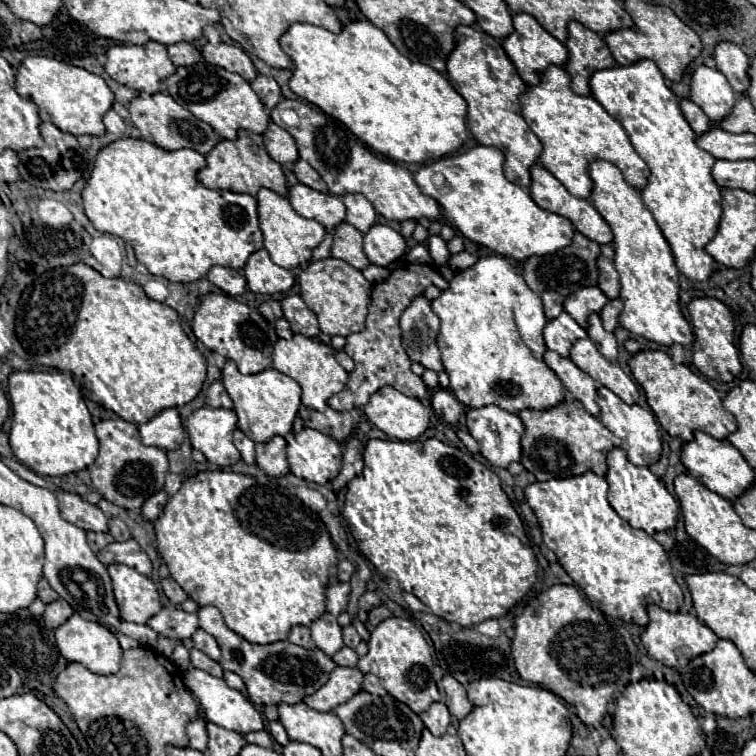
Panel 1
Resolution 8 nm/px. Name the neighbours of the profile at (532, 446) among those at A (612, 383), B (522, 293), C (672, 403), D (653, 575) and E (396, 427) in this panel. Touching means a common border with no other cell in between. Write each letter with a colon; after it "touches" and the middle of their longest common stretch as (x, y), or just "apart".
A: apart
B: touches (543, 409)
C: apart
D: touches (573, 475)
E: apart

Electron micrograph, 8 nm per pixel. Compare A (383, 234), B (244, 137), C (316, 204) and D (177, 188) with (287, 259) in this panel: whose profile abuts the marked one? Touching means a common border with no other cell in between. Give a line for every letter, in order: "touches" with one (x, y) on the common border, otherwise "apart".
A: apart
B: touches (271, 190)
C: touches (305, 217)
D: touches (258, 222)

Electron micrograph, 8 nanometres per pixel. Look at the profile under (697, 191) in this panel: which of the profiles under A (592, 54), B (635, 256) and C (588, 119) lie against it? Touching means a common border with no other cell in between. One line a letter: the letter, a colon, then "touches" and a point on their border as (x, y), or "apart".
A: touches (595, 71)
B: touches (660, 231)
C: touches (628, 137)

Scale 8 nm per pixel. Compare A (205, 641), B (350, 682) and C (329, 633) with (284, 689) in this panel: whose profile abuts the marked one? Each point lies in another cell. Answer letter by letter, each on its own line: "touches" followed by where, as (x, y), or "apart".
A: touches (214, 639)
B: touches (320, 686)
C: touches (324, 652)

